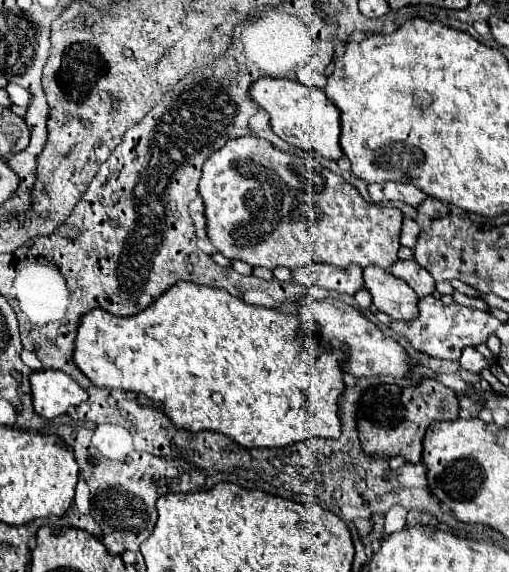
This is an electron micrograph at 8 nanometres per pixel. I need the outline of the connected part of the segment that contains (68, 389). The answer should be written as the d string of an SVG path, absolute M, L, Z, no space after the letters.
M37 371L29 377L31 397L35 413L45 419L63 415L69 407L77 407L87 401L87 393L61 371Z

